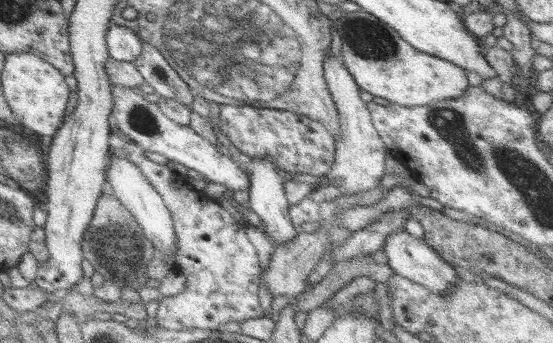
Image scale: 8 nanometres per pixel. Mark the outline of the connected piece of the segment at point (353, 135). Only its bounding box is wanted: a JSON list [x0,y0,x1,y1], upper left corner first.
[322,49,387,197]

